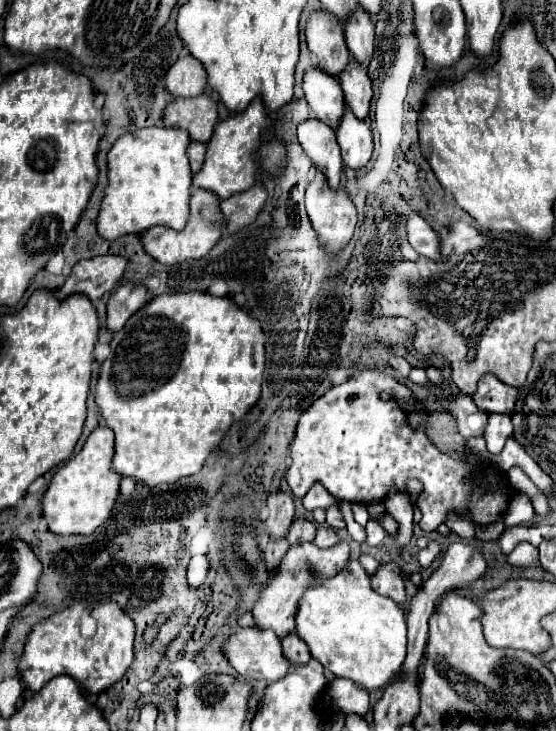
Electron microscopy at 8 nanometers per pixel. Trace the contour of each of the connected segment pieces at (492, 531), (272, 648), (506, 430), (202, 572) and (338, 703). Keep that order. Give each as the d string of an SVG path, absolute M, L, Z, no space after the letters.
M497 521L497 523L491 523L489 527L477 527L475 531L475 537L479 539L479 541L493 541L493 539L497 539L501 533L503 533L503 521Z
M243 627L241 631L233 633L225 645L223 651L229 659L229 663L235 667L235 671L239 675L243 675L247 681L279 681L283 679L293 663L289 665L289 659L285 659L285 655L281 655L281 639L277 639L277 635L273 635L273 631L261 631L259 627Z
M489 415L489 423L485 429L485 441L487 441L487 451L493 455L499 455L503 451L503 445L507 437L513 435L513 423L511 417L507 415Z
M205 555L191 558L187 568L187 581L193 588L199 588L209 572L209 559Z
M335 679L325 693L325 701L333 705L335 711L341 713L359 713L365 715L371 709L369 693L363 687L357 687L349 679Z

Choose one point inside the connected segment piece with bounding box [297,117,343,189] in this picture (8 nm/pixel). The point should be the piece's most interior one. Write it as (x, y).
(318, 141)

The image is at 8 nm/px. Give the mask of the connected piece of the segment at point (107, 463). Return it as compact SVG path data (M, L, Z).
M95 427L93 433L87 437L83 449L73 455L67 463L63 463L57 473L53 475L47 493L43 495L43 515L47 517L47 525L53 533L57 535L91 535L99 525L103 525L119 497L119 485L121 485L121 475L117 475L111 467L113 461L113 431L109 427Z

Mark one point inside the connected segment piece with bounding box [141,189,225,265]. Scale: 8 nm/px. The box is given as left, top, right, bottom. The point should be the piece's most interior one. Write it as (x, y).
(205, 227)

